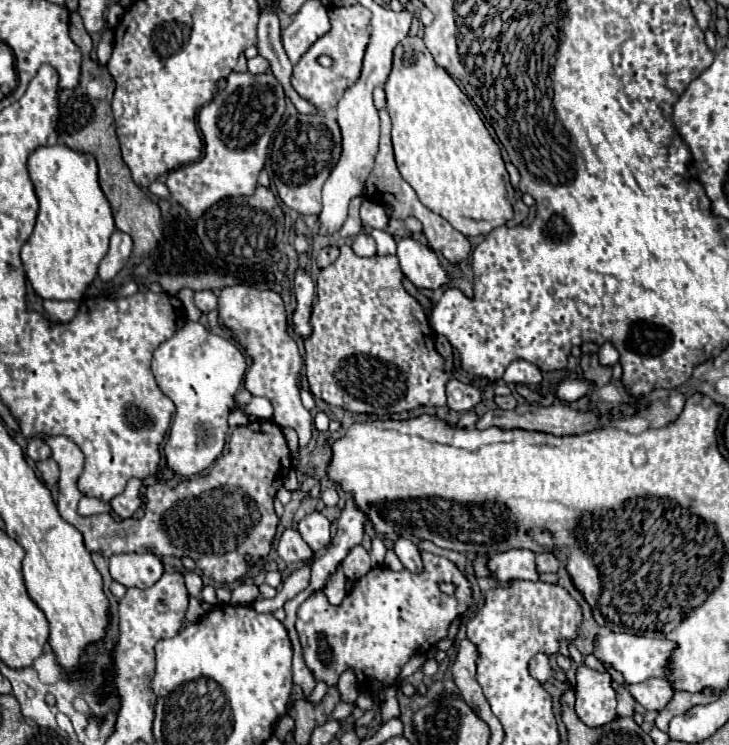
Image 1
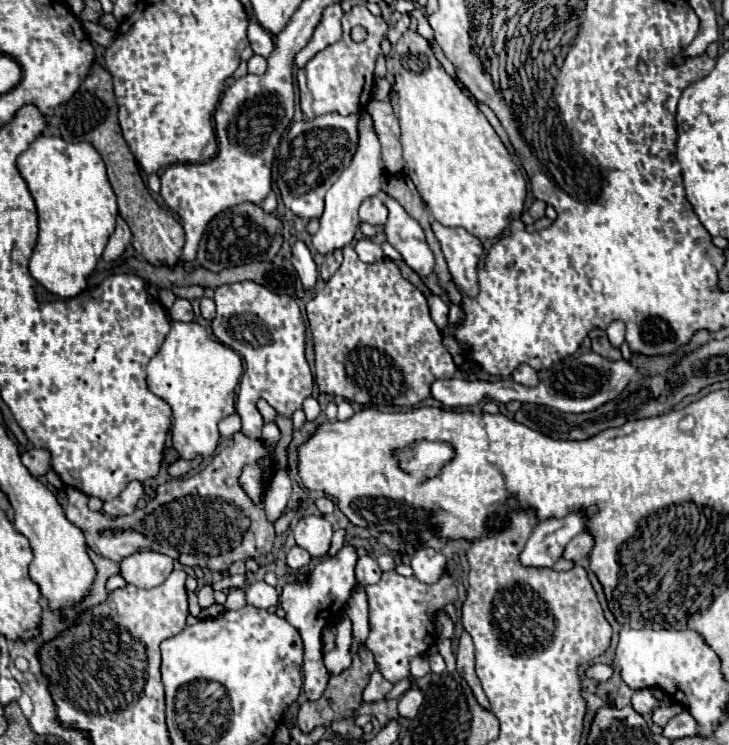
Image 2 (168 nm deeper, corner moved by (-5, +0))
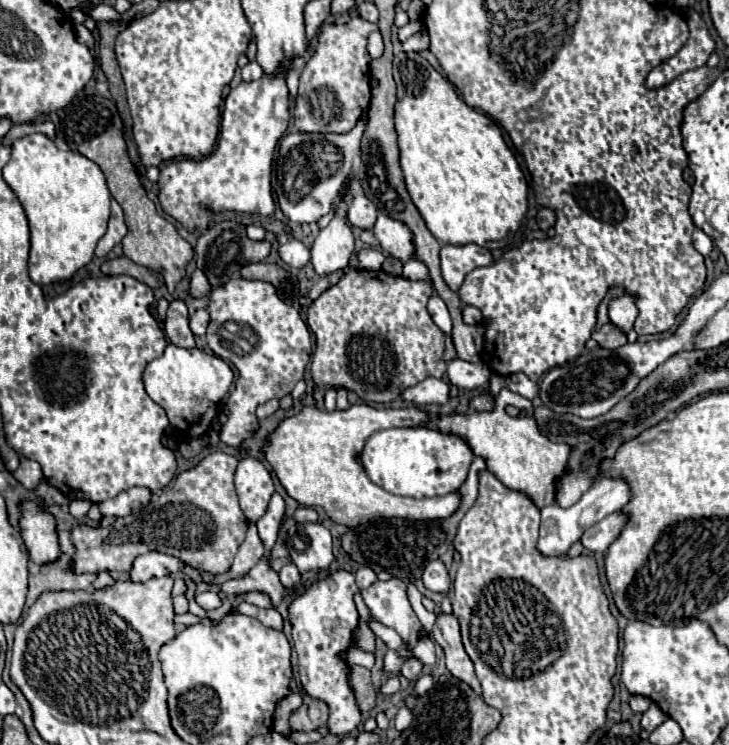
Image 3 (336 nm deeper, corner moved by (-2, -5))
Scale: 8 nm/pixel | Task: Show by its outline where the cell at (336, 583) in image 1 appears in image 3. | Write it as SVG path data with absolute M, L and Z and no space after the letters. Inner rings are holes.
M359 648L345 650L341 658L345 660L347 666L355 666L355 664L359 664L359 666L365 666L365 668L373 668L373 664L375 664L375 656L373 656L373 654L367 654L367 652L359 650Z

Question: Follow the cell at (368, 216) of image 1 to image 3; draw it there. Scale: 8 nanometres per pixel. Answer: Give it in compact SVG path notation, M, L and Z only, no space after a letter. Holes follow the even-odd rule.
M361 192L355 194L351 206L349 206L349 212L347 212L347 220L357 226L357 228L363 228L363 230L371 230L377 222L377 206Z

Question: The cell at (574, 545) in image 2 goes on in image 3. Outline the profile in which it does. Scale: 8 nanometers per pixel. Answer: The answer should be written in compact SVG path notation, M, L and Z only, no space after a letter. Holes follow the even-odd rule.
M613 512L581 536L581 544L589 552L605 552L607 546L619 536L621 528L625 526L625 516L621 512Z

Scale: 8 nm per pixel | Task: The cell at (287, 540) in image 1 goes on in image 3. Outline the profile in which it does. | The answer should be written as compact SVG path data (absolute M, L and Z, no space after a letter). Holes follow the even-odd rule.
M287 562L287 564L281 568L279 578L281 578L281 582L283 582L285 588L293 588L295 584L299 584L301 574L299 574L299 570L297 570L297 566L295 566L293 562Z

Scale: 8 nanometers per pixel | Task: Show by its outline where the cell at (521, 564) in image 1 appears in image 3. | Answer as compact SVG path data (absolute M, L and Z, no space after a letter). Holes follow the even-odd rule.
M599 478L591 490L587 490L581 500L577 504L573 504L571 508L561 508L557 504L547 506L541 510L541 530L539 530L539 542L537 542L537 550L543 556L561 556L567 554L567 550L583 536L583 532L587 528L591 528L595 522L603 520L605 516L617 512L627 498L631 496L627 482L623 480L611 480L611 478Z

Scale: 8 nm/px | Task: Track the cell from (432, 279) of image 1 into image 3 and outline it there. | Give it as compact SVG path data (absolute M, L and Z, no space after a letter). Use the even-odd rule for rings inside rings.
M379 214L375 228L373 228L375 238L379 240L381 248L391 254L393 258L405 262L415 258L415 242L409 226L405 222L393 220L387 214Z

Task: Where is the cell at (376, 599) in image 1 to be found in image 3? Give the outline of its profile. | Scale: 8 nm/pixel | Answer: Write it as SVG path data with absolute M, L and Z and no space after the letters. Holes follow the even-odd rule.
M391 578L387 582L375 582L361 590L361 596L367 608L373 610L375 620L381 624L391 626L395 632L421 632L421 622L407 600L407 586L403 580Z

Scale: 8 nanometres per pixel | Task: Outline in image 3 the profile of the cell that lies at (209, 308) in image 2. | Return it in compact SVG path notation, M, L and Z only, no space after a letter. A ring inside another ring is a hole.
M199 308L199 310L191 316L191 320L189 320L189 326L191 326L193 334L197 334L197 336L203 336L203 334L205 334L207 324L209 324L209 312L207 312L205 308Z

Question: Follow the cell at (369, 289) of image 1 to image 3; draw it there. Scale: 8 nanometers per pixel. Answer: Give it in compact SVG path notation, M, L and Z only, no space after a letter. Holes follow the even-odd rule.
M349 268L341 280L329 286L307 308L307 324L317 338L317 348L311 360L311 376L319 388L347 388L365 402L393 402L403 390L423 382L425 378L441 378L447 370L443 360L443 332L435 326L427 312L427 300L433 288L429 282L411 282L407 278L391 276L383 270L369 272Z

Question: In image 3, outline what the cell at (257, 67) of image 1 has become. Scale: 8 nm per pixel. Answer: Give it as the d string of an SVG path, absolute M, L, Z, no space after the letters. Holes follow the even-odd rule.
M249 62L249 64L241 70L241 74L243 74L243 80L259 80L265 72L263 72L263 68L261 68L257 62Z

